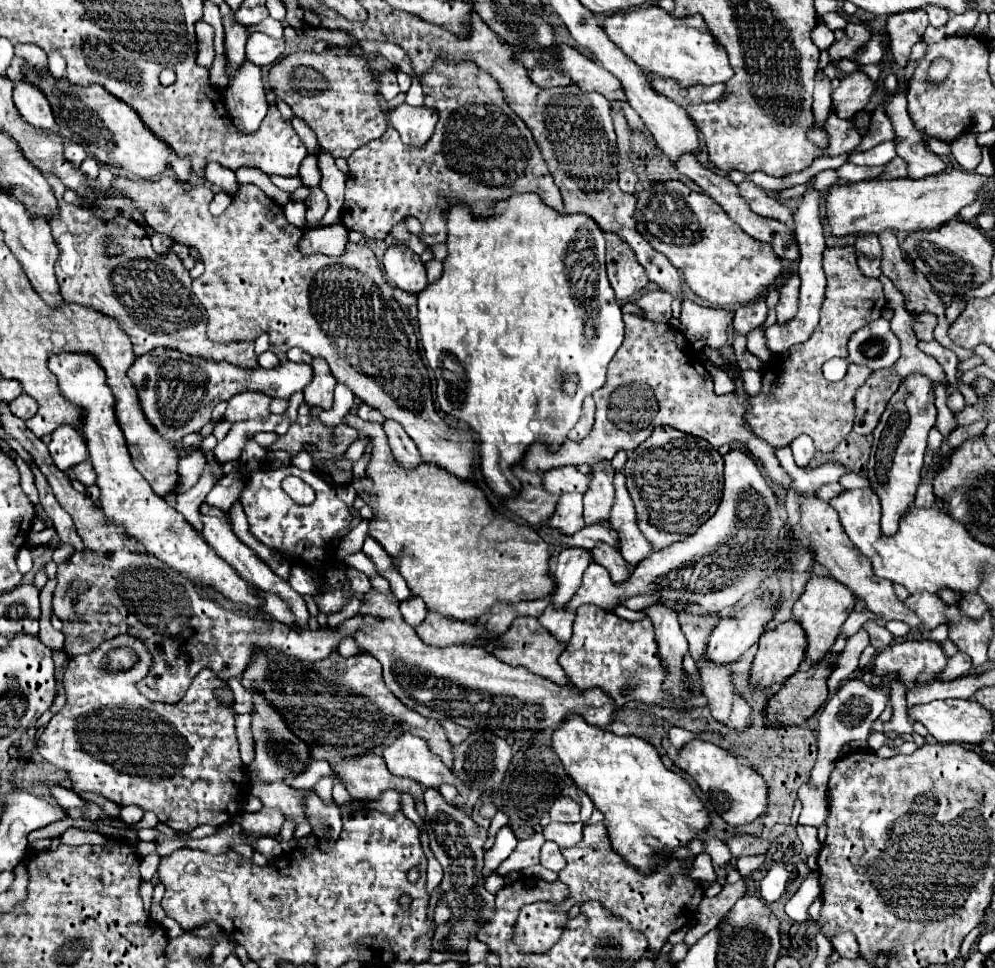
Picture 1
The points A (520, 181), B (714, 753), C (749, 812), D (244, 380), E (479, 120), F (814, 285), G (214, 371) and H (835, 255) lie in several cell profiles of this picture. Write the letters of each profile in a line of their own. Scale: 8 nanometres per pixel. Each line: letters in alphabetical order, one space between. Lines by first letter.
A E
B C
D G
F
H

